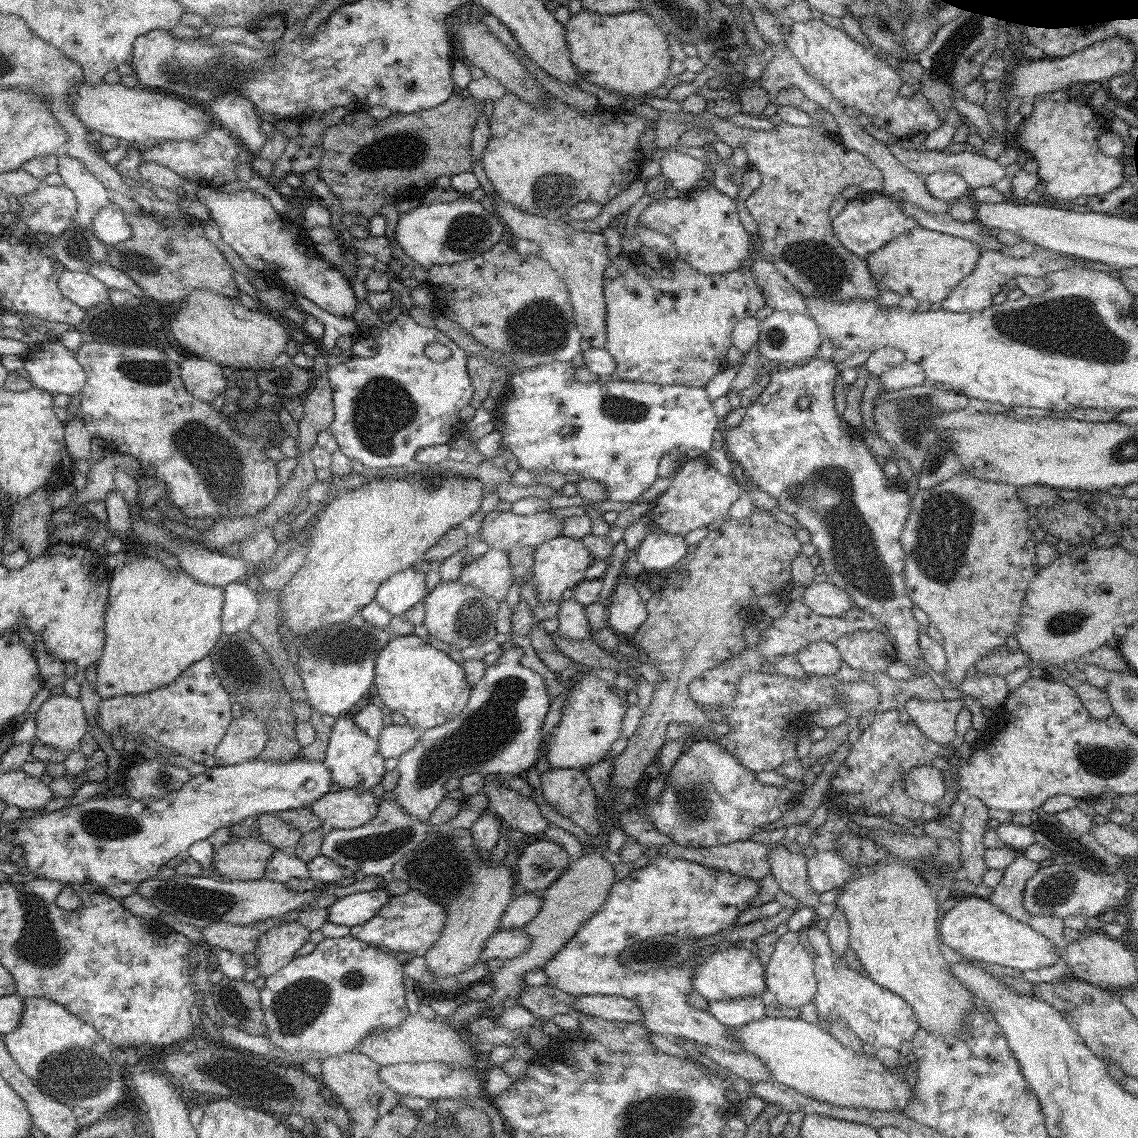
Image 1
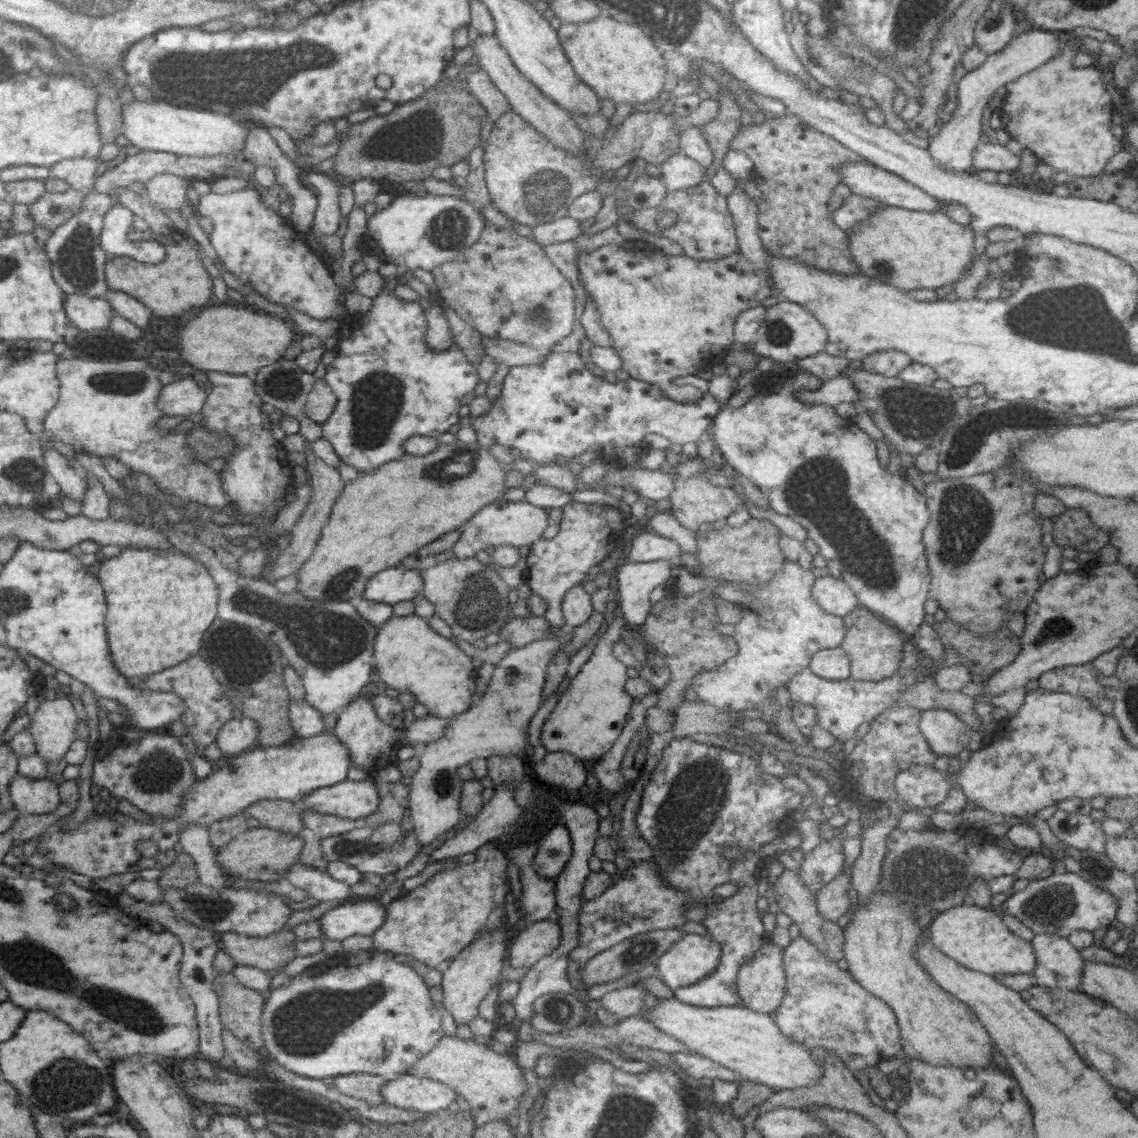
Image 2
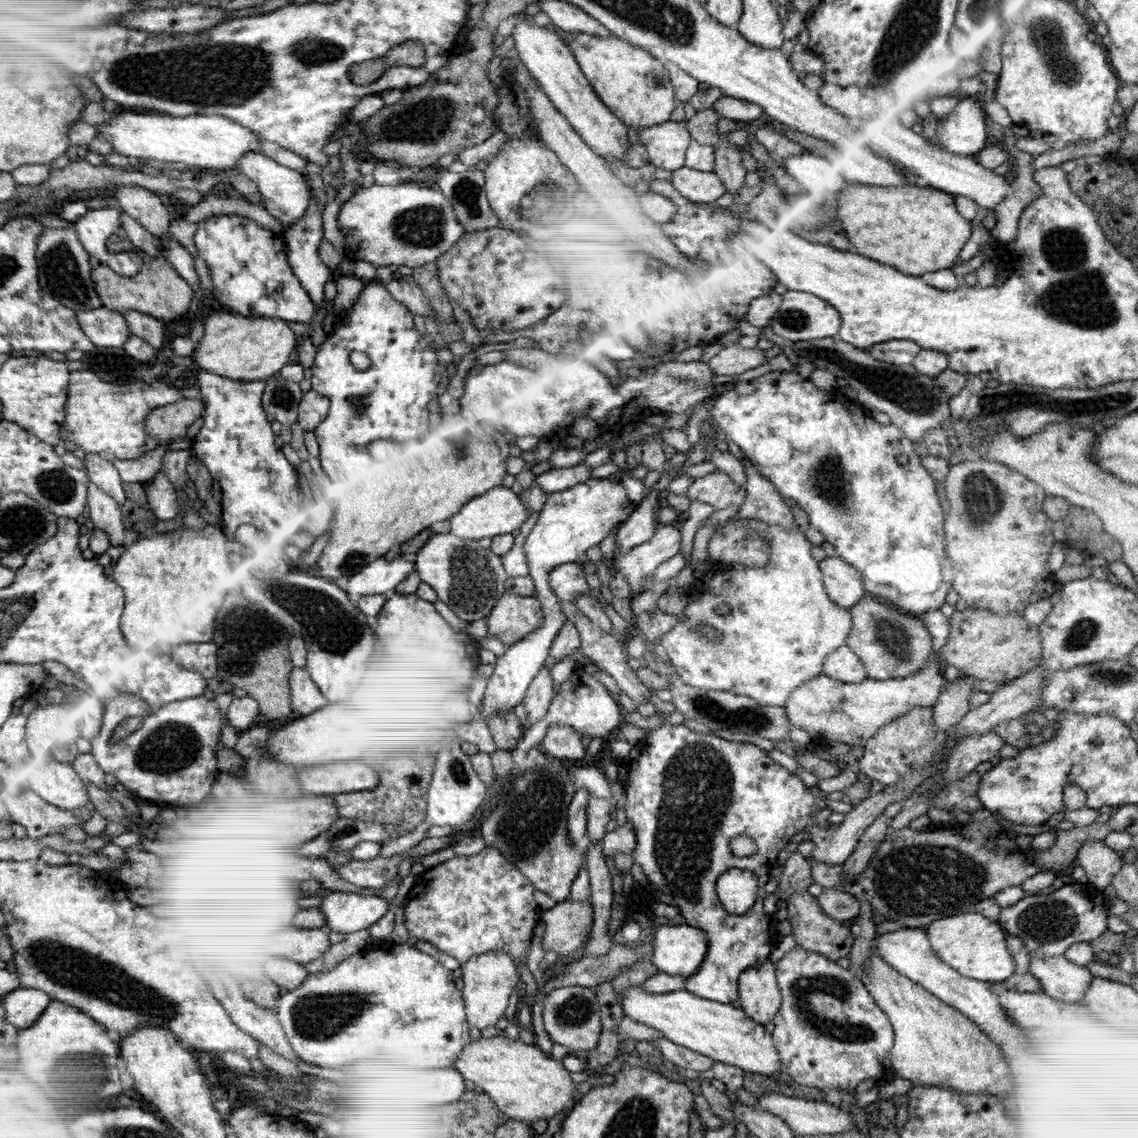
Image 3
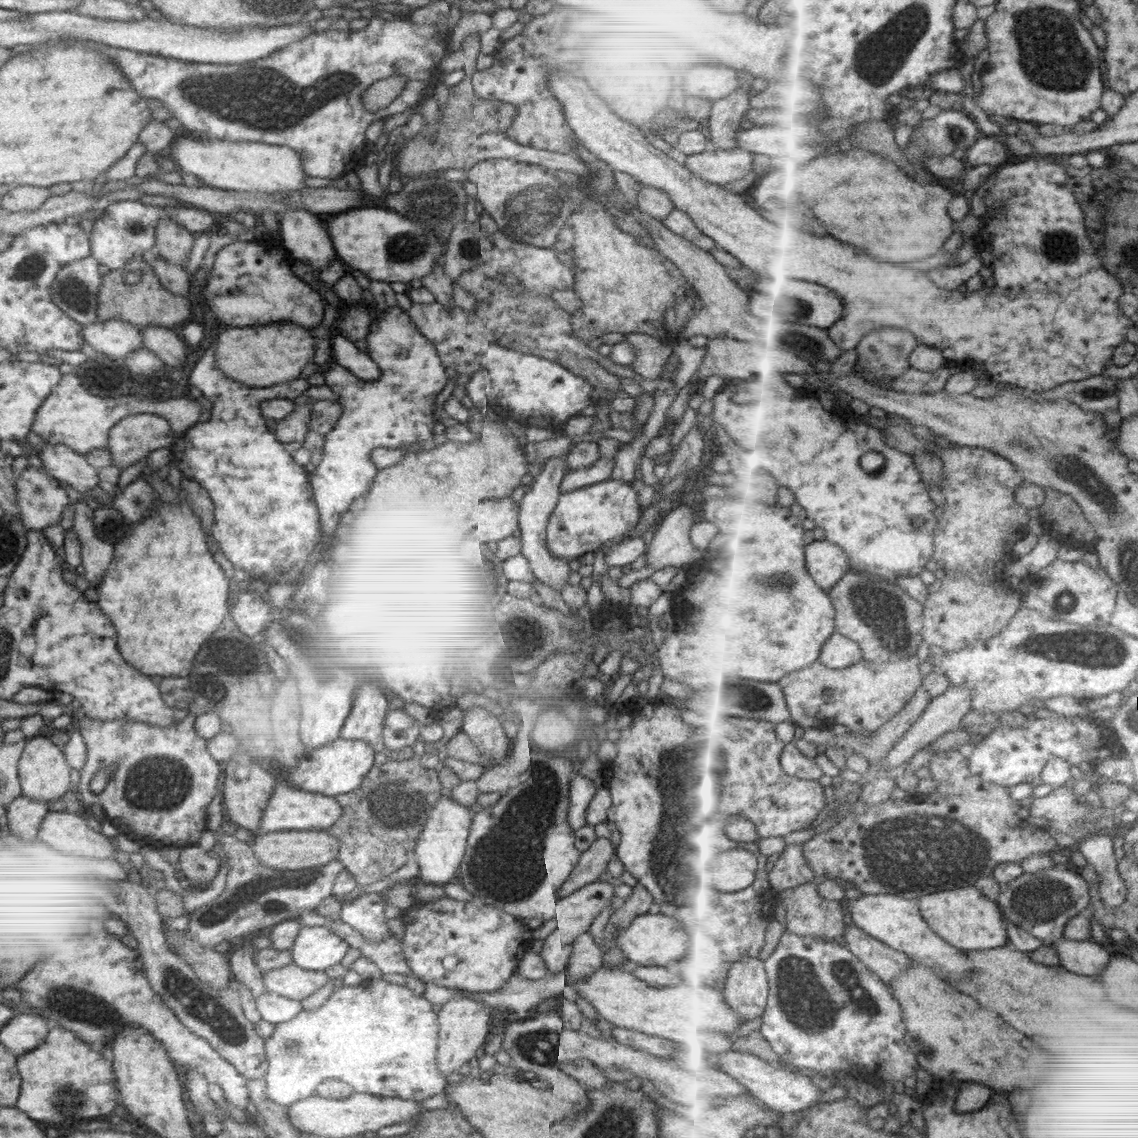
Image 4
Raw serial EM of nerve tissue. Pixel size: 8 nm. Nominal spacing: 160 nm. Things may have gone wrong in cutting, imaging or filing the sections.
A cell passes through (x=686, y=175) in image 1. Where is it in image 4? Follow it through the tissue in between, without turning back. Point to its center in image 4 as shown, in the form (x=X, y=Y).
(x=722, y=167)

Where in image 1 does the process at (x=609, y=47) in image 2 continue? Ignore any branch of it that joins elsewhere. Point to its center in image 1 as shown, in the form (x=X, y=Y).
(x=628, y=53)

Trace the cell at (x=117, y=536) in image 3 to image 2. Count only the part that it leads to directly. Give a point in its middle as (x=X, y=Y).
(x=73, y=486)

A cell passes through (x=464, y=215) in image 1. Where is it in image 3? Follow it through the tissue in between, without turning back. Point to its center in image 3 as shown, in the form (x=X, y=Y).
(x=407, y=224)

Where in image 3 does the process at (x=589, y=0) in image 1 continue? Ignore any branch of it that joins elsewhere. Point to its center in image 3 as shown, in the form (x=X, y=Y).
(x=567, y=17)

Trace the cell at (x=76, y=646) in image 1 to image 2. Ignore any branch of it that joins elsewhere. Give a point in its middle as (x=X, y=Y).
(x=45, y=603)

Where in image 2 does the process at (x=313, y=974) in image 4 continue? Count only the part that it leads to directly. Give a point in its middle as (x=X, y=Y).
(x=273, y=953)

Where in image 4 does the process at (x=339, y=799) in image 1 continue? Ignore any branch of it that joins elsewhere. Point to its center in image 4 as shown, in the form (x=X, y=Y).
(x=293, y=810)

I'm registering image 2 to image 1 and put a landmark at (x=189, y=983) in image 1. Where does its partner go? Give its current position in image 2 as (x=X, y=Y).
(x=188, y=993)

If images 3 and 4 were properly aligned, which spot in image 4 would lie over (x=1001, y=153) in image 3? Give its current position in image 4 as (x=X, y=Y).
(x=996, y=150)

